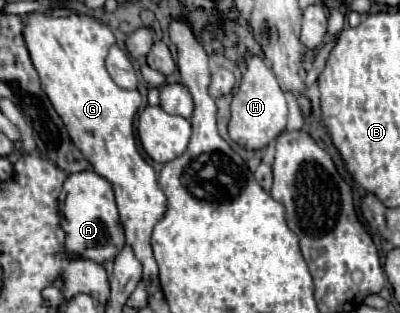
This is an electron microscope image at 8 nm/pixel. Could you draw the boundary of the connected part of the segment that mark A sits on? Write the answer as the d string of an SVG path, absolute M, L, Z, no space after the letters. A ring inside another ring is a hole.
M87 170L87 172L69 174L63 188L65 188L67 196L65 196L65 204L63 204L61 226L67 232L69 252L81 254L95 262L105 262L105 260L115 258L125 244L125 232L119 222L111 184L105 178L101 178L99 174Z

